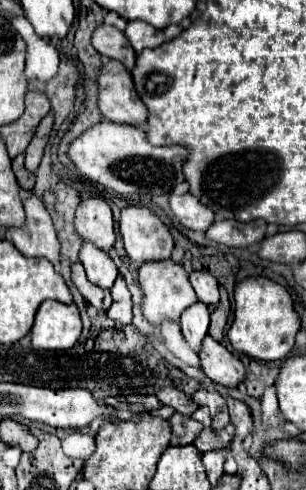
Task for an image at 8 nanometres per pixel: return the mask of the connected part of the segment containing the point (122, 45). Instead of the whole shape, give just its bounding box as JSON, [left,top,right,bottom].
[92,24,136,70]

